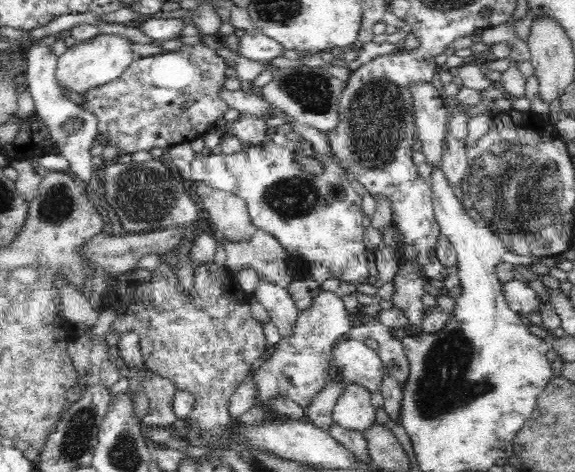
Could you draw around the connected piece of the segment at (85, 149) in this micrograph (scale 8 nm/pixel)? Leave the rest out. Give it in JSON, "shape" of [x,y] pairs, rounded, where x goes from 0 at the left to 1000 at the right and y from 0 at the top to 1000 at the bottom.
{"shape":[[[89,70],[54,91],[49,112],[43,119],[47,138],[47,186],[52,191],[59,212],[61,237],[75,252],[75,261],[87,275],[89,290],[96,294],[97,309],[122,347],[120,360],[148,390],[158,396],[158,369],[165,356],[160,352],[155,324],[162,299],[169,290],[169,248],[139,220],[123,216],[106,189],[99,182],[99,167],[94,165],[96,144],[101,136],[101,121],[89,108],[89,97],[99,85],[99,70]]]}

